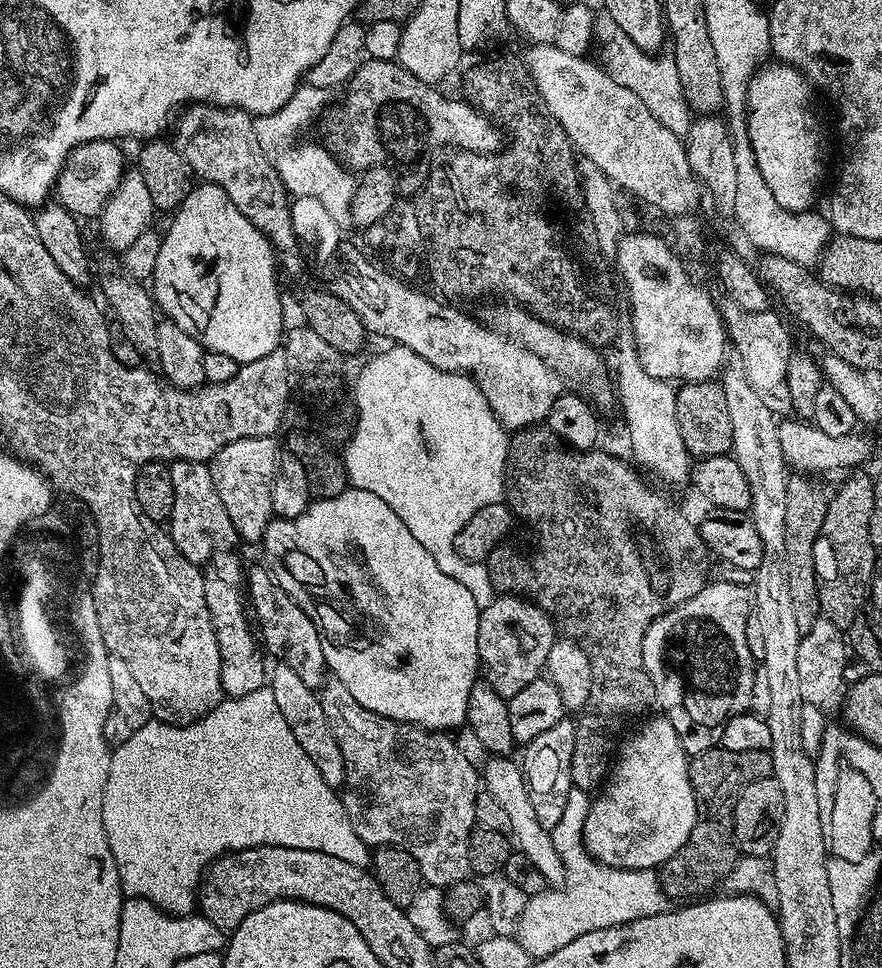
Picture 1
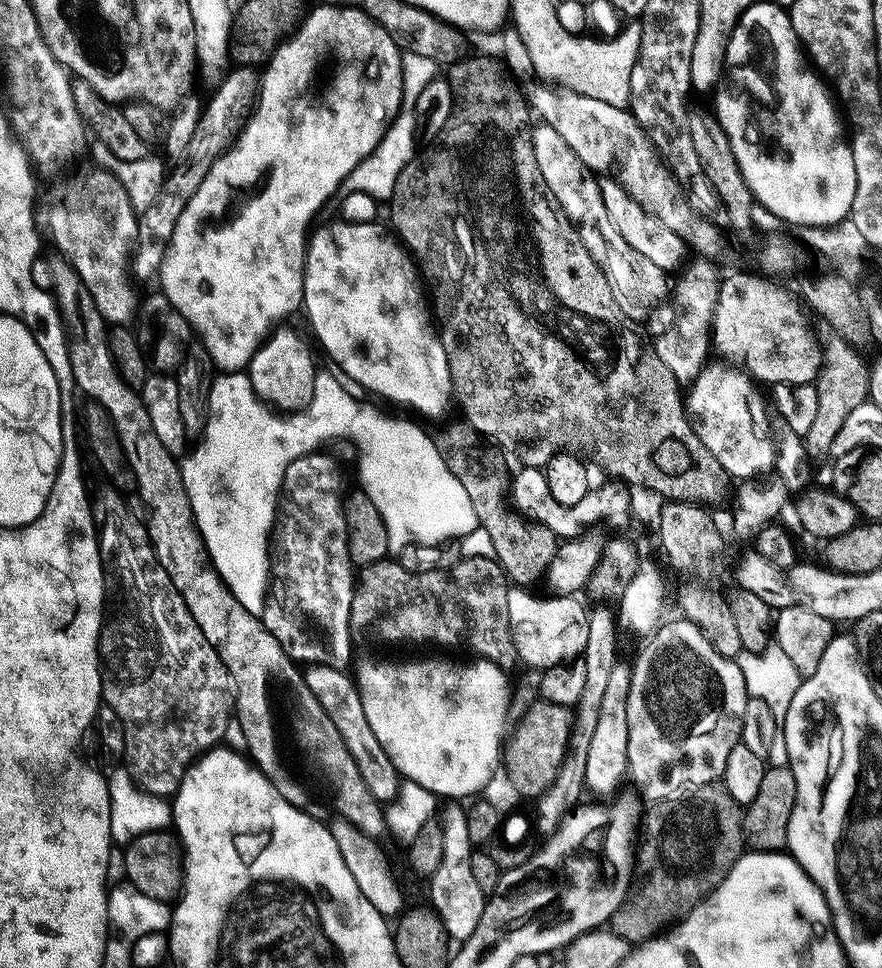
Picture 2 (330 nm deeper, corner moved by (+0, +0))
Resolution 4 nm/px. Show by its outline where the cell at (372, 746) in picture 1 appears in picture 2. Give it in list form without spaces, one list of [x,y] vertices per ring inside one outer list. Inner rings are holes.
[[[452,802],[444,812],[442,827],[444,830],[444,857],[438,870],[430,878],[432,884],[431,907],[436,911],[448,932],[448,939],[452,942],[463,942],[474,934],[478,926],[478,918],[482,918],[482,910],[486,903],[486,894],[479,888],[474,879],[474,870],[470,870],[468,863],[474,851],[470,842],[470,834],[466,834],[466,811],[459,808],[459,803]]]

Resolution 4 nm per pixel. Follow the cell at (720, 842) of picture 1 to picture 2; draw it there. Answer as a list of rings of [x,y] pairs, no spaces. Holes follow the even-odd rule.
[[[719,783],[696,789],[676,806],[660,836],[660,861],[637,892],[629,891],[610,921],[611,931],[632,946],[643,944],[692,913],[746,851],[742,806]]]

